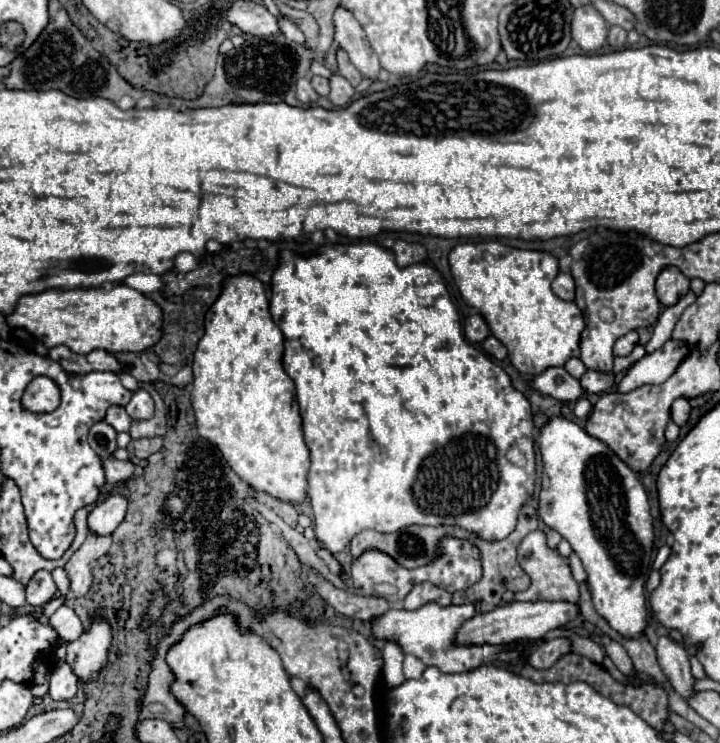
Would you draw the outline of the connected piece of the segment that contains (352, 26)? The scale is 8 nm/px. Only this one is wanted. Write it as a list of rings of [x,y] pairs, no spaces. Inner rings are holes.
[[[338,6],[334,12],[334,28],[334,42],[348,52],[350,62],[362,72],[362,76],[376,80],[380,72],[380,62],[354,14],[344,6]]]

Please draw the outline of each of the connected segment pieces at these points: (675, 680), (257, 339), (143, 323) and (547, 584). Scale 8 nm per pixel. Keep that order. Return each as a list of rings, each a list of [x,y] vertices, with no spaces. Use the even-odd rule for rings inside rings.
[[[658,638],[656,644],[656,652],[658,652],[658,664],[662,666],[664,674],[668,676],[672,688],[682,696],[682,698],[692,698],[694,692],[694,682],[696,678],[690,674],[690,662],[688,662],[688,654],[686,650],[674,642],[672,638]]]
[[[240,274],[224,282],[224,290],[204,318],[204,336],[194,352],[194,382],[192,382],[192,406],[196,416],[198,434],[214,444],[228,466],[254,490],[268,492],[270,496],[300,504],[308,496],[308,468],[310,450],[304,442],[302,418],[296,400],[294,382],[282,368],[284,336],[268,310],[268,296],[264,284],[254,276]]]
[[[116,284],[110,290],[46,290],[22,296],[14,314],[8,316],[8,324],[26,328],[46,348],[64,344],[76,354],[88,354],[98,348],[112,354],[142,352],[162,338],[162,308],[126,284]]]
[[[534,530],[528,534],[520,546],[518,546],[518,564],[522,570],[530,576],[532,584],[528,590],[518,592],[514,600],[520,602],[536,602],[536,600],[568,600],[568,602],[578,602],[578,582],[572,578],[568,558],[560,556],[556,548],[550,548],[546,544],[546,534],[542,530]]]

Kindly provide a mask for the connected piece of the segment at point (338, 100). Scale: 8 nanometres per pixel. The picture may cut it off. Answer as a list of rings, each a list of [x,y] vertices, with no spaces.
[[[338,72],[336,74],[332,74],[330,78],[328,78],[328,82],[330,82],[330,94],[328,94],[328,98],[336,104],[336,106],[346,106],[350,100],[352,100],[352,96],[354,96],[354,88],[352,88],[352,84],[344,78],[344,76],[340,76]]]

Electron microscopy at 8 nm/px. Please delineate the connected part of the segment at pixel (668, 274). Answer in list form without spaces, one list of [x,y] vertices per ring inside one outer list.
[[[664,268],[656,278],[656,296],[664,306],[676,304],[690,288],[690,280],[676,268]]]

